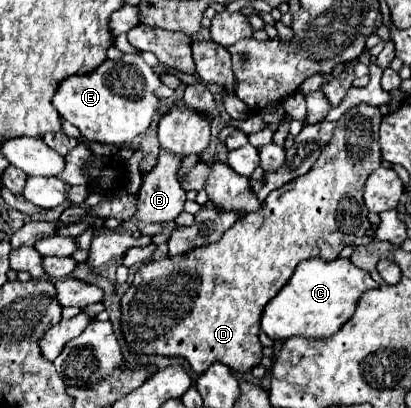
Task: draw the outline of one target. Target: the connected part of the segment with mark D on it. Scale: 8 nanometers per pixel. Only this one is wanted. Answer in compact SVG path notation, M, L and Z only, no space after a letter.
M359 104L351 110L347 110L339 120L337 126L333 130L333 138L331 142L327 142L325 148L321 148L321 156L315 160L313 168L295 178L293 182L285 184L283 188L277 188L275 192L271 192L265 198L265 210L261 210L261 214L247 214L245 218L239 218L225 234L221 240L211 242L209 246L201 246L197 250L189 250L189 254L179 254L177 258L161 258L161 260L151 260L149 264L143 264L137 272L135 278L129 286L129 290L125 292L125 296L121 298L121 330L123 336L127 340L127 346L135 352L143 352L143 354L163 354L163 356L181 356L185 358L191 368L197 374L203 374L213 362L221 362L225 366L229 366L231 370L237 372L249 372L253 366L257 366L263 358L263 346L259 342L259 320L261 320L261 312L265 308L265 304L287 284L287 280L291 278L295 266L301 260L309 260L309 258L323 258L323 260L335 260L339 256L339 252L349 246L357 236L365 236L365 232L371 228L369 220L367 220L367 208L363 204L363 184L369 178L369 174L381 166L381 150L379 150L379 124L381 124L381 112L377 106L369 106L369 104Z

